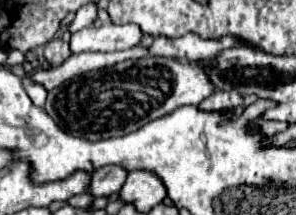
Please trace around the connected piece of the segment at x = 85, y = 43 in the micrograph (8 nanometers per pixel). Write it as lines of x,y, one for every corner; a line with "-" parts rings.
103,24
101,28
83,28
71,36
71,54
79,52
117,52
139,44
141,30
135,24

